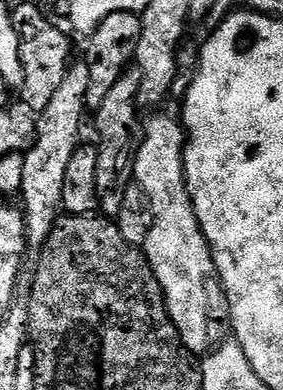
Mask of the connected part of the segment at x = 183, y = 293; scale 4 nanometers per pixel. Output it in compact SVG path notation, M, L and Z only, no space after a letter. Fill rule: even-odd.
M157 110L144 117L141 145L133 167L133 179L147 194L153 211L151 234L143 245L143 251L165 295L165 305L171 322L175 322L187 350L194 354L208 354L230 339L229 299L225 297L225 290L221 286L221 278L217 274L209 243L199 226L199 218L193 209L193 200L189 197L185 185L185 129L180 119L173 117L172 120L167 113L161 111L165 110Z

